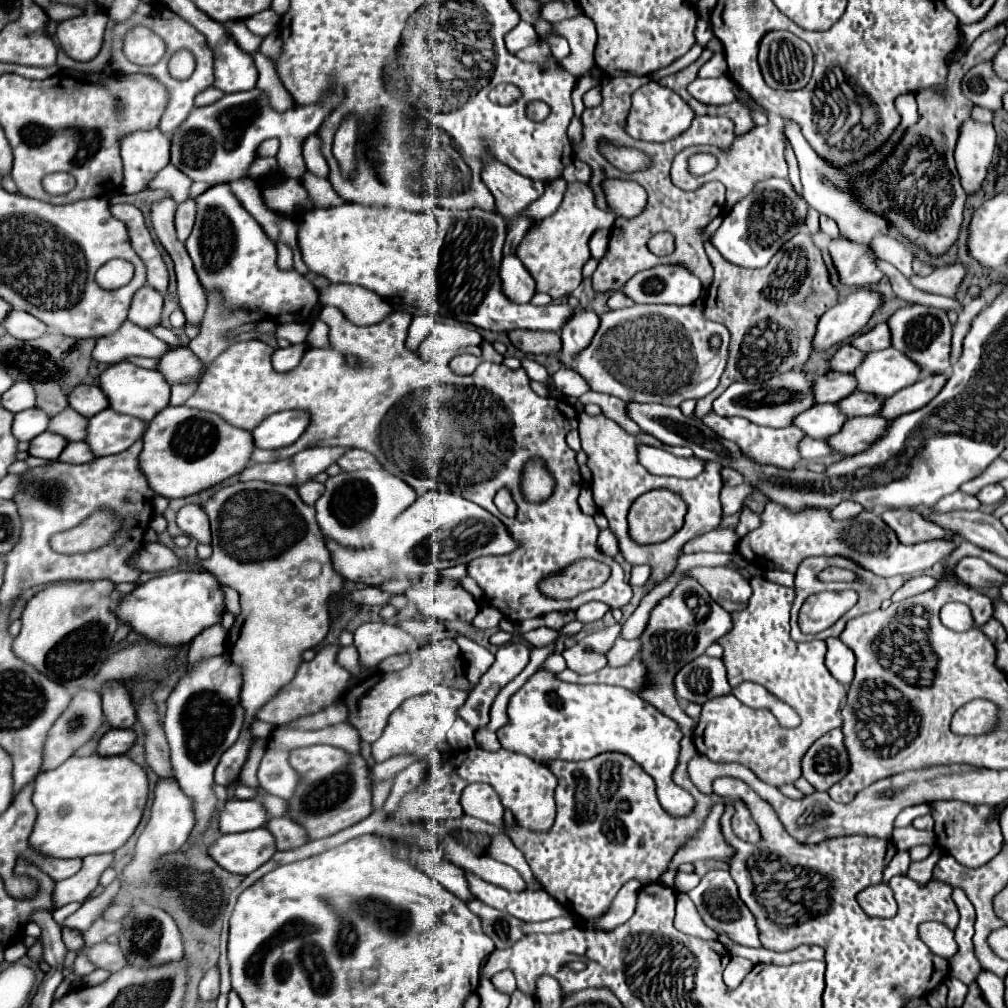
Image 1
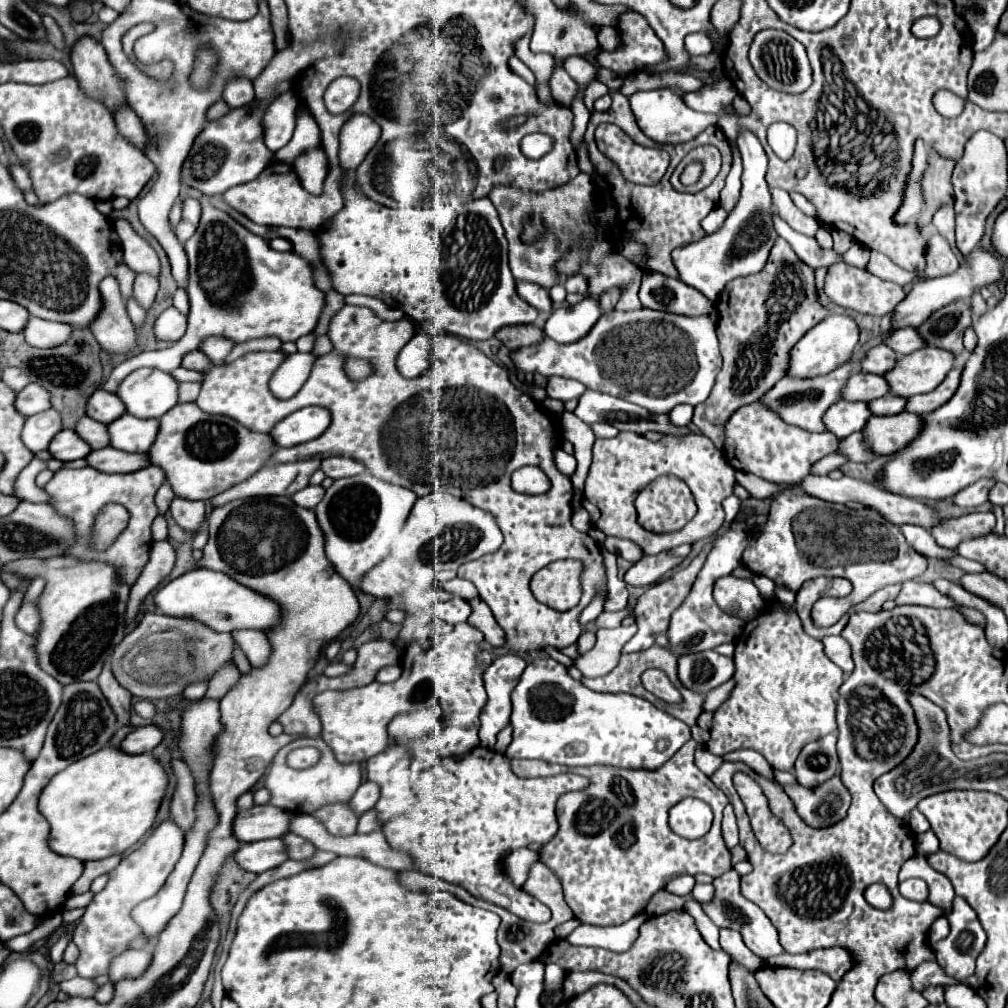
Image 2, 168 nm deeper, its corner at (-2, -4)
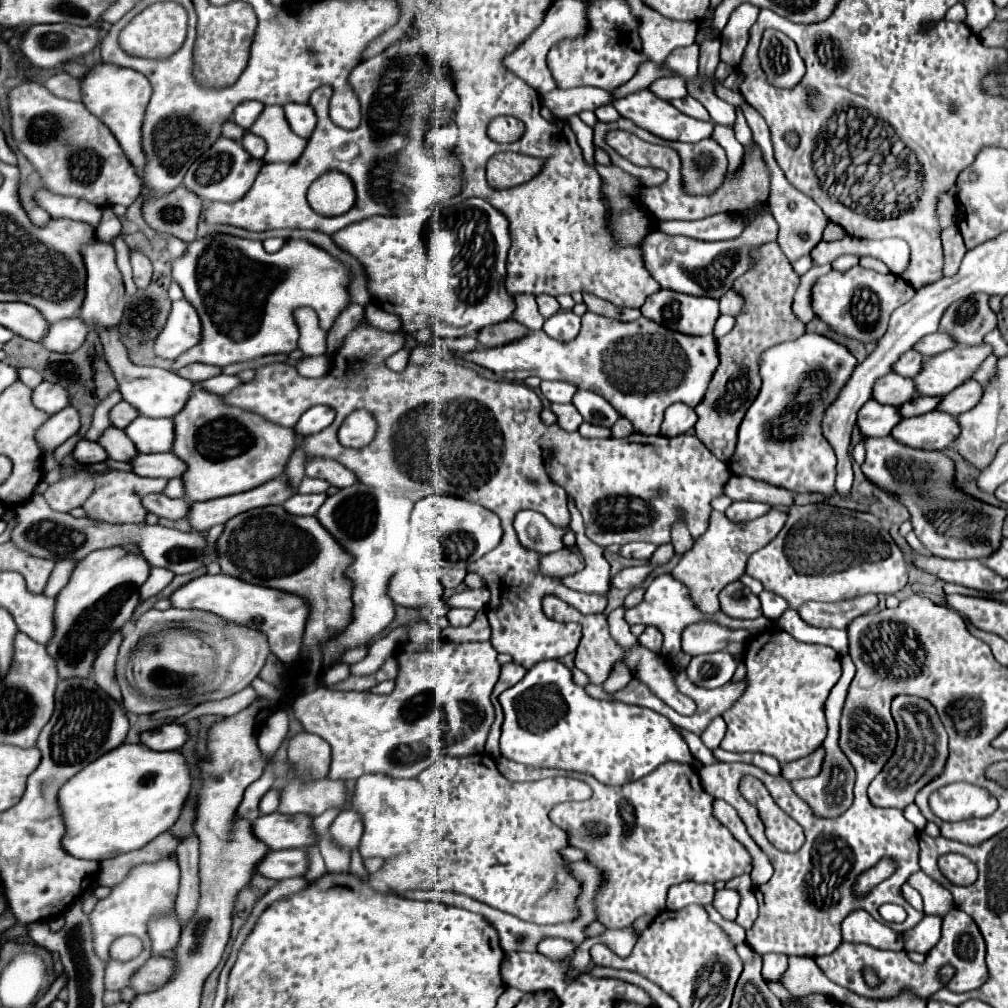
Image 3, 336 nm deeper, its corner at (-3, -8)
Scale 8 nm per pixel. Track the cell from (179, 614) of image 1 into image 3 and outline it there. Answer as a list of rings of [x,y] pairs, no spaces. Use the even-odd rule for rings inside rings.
[[[206,574],[206,576],[194,578],[192,582],[178,588],[170,596],[170,600],[172,600],[174,608],[198,608],[198,610],[214,612],[230,622],[258,628],[268,636],[272,654],[280,662],[284,662],[284,666],[294,666],[298,660],[298,654],[302,648],[302,634],[306,628],[310,606],[304,598],[300,598],[296,594],[250,584],[250,582],[244,582],[234,576],[226,576],[226,574],[218,574],[218,576]]]

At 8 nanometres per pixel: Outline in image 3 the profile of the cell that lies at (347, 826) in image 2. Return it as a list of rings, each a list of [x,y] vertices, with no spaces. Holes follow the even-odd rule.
[[[320,836],[318,840],[318,848],[320,848],[320,854],[324,858],[324,864],[326,864],[326,870],[332,872],[332,874],[342,874],[342,872],[348,872],[348,866],[350,866],[350,854],[346,854],[344,850],[338,850],[338,846],[334,846],[334,842],[330,842],[330,836]]]

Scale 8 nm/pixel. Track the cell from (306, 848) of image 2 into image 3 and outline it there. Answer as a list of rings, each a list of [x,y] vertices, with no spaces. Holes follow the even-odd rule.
[[[310,846],[310,848],[306,848],[306,852],[308,852],[308,858],[310,858],[310,866],[308,866],[308,872],[306,872],[304,878],[308,882],[314,882],[314,880],[318,880],[326,874],[326,866],[324,866],[324,860],[320,856],[318,846]]]

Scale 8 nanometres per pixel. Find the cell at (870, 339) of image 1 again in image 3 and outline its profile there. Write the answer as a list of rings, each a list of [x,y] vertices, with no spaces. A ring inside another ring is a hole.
[[[934,332],[934,334],[928,334],[926,338],[922,338],[918,342],[918,346],[914,346],[914,348],[922,350],[922,354],[926,354],[930,358],[930,356],[946,352],[954,346],[956,346],[956,340],[948,332]]]

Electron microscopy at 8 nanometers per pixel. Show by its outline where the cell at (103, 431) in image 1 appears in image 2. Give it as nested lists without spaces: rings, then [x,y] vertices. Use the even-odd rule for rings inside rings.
[[[125,412],[115,422],[107,424],[109,446],[131,454],[145,454],[157,436],[157,428],[157,420],[133,418]]]

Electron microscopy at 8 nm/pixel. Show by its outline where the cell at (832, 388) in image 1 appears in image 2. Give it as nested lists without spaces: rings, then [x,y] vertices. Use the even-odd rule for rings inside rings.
[[[855,372],[849,376],[845,382],[841,396],[851,402],[871,402],[875,398],[881,398],[889,392],[887,382],[883,376],[877,374],[865,374],[865,372]]]

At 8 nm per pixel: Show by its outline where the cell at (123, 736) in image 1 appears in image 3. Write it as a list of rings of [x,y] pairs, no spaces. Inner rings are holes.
[[[162,724],[154,730],[142,734],[142,744],[150,746],[152,750],[180,750],[188,740],[188,730],[182,724]]]

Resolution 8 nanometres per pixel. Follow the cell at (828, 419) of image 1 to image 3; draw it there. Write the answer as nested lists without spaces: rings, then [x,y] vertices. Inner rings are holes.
[[[876,400],[866,402],[858,412],[858,426],[864,436],[890,436],[892,428],[902,420],[898,406],[884,406]]]

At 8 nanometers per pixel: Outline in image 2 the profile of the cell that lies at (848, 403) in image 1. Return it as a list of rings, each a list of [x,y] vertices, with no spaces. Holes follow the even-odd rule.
[[[887,394],[883,398],[869,402],[869,410],[875,416],[891,416],[891,414],[903,412],[903,408],[905,408],[905,398],[899,398],[895,394]]]

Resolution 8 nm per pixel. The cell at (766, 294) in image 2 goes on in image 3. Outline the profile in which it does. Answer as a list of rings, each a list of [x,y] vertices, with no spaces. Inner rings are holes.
[[[768,242],[752,250],[750,260],[752,262],[748,272],[742,274],[738,282],[734,282],[734,288],[746,298],[744,314],[736,318],[736,326],[732,328],[732,332],[718,340],[720,366],[712,376],[704,400],[696,406],[696,436],[722,462],[728,462],[732,458],[738,438],[738,426],[758,394],[758,386],[762,382],[758,378],[760,354],[774,344],[796,340],[804,334],[804,324],[796,320],[790,308],[800,276],[792,270],[790,262],[786,262],[786,256],[782,254],[780,246],[776,242]]]

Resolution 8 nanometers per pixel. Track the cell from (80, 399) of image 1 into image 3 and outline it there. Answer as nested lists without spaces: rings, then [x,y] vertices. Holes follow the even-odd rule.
[[[118,402],[114,408],[112,408],[112,412],[110,412],[110,420],[112,420],[112,424],[116,426],[116,428],[126,428],[134,418],[138,416],[138,410],[132,406],[132,404],[128,404],[128,402]]]

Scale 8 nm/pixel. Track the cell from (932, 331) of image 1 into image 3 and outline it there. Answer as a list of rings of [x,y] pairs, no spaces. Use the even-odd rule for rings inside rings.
[[[972,294],[948,306],[942,316],[940,330],[952,334],[958,344],[974,346],[984,340],[984,336],[998,326],[998,318],[988,306],[990,296]]]

